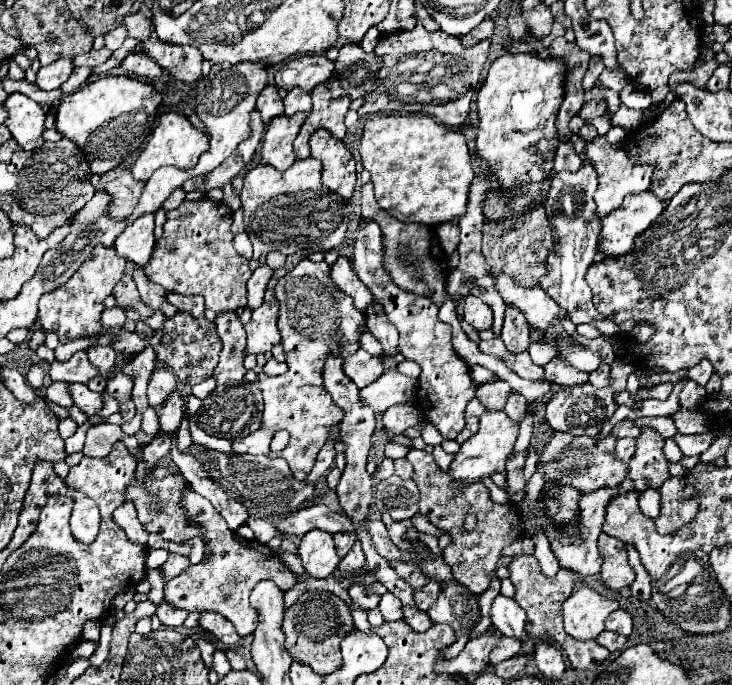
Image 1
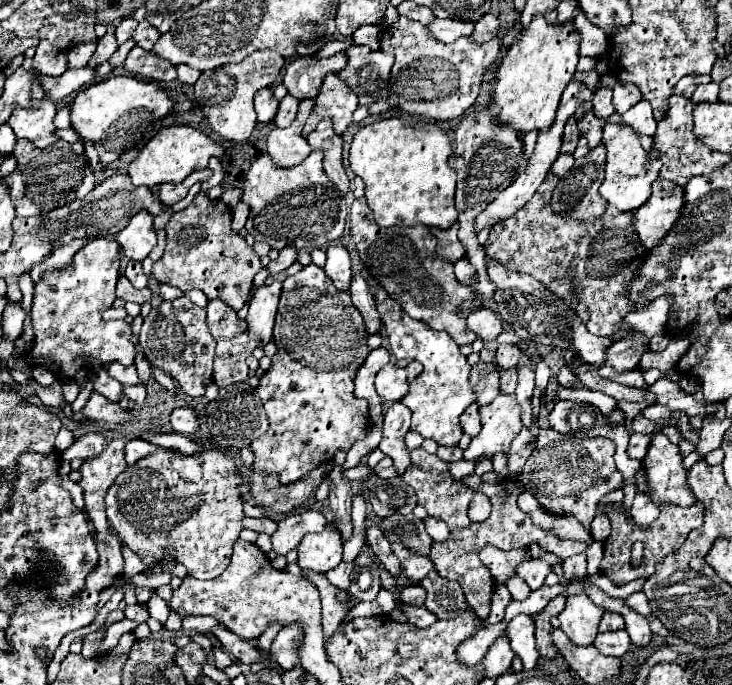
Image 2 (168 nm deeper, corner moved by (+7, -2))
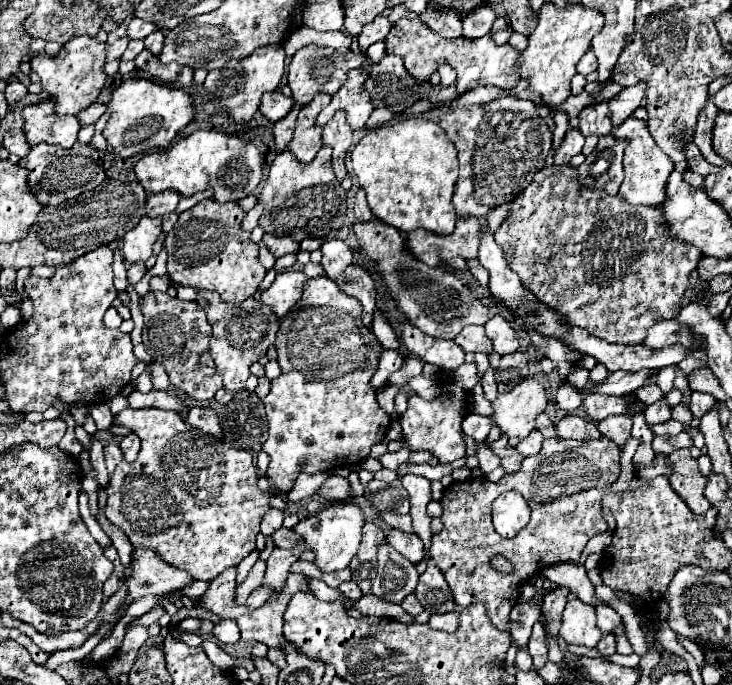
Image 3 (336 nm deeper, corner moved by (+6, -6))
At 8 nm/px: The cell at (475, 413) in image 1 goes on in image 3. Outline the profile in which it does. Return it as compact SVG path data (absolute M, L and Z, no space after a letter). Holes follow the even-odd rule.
M470 412L462 422L464 434L474 438L476 442L484 442L490 428L492 428L492 420L488 416L480 416L480 414L474 414L474 412Z

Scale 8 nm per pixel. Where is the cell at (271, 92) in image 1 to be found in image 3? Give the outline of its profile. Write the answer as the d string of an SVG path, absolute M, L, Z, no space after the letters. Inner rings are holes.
M274 90L274 92L266 92L260 100L260 112L270 120L270 122L278 122L280 118L284 118L290 108L292 108L294 100L286 98L282 92Z

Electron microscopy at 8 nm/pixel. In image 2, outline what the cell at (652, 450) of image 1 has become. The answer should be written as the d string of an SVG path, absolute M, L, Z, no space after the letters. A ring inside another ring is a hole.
M663 432L653 434L653 444L649 446L643 464L649 480L647 496L653 502L673 502L679 506L693 506L697 502L687 486L689 470L683 466L679 446L673 444Z

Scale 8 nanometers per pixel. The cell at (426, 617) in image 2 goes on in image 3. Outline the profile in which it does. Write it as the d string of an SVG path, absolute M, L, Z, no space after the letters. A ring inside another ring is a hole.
M446 612L446 614L432 614L428 620L428 626L434 630L454 632L458 628L458 612Z

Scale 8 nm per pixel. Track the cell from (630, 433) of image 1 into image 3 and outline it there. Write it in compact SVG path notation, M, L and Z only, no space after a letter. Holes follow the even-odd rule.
M660 400L660 402L652 404L652 406L646 406L646 412L644 414L646 414L646 422L650 426L662 424L662 422L670 420L670 406L666 404L666 400Z

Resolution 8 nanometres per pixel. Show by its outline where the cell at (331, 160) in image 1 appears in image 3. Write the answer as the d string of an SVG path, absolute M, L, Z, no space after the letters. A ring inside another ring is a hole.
M336 112L334 118L324 126L322 130L322 146L330 146L334 150L332 154L332 168L340 182L348 178L344 168L344 156L346 150L352 146L352 130L346 124L346 112Z

